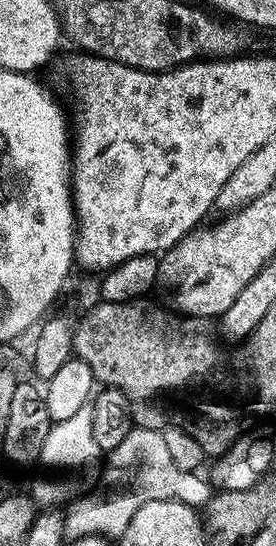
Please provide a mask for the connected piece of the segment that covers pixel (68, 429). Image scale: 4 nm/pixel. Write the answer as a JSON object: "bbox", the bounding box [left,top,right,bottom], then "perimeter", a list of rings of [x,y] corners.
{"bbox":[28,404,102,509],"perimeter":[[[91,404],[82,406],[69,420],[53,424],[43,442],[33,474],[28,493],[42,509],[63,506],[71,502],[75,495],[97,486],[102,475],[102,452],[92,436]]]}

